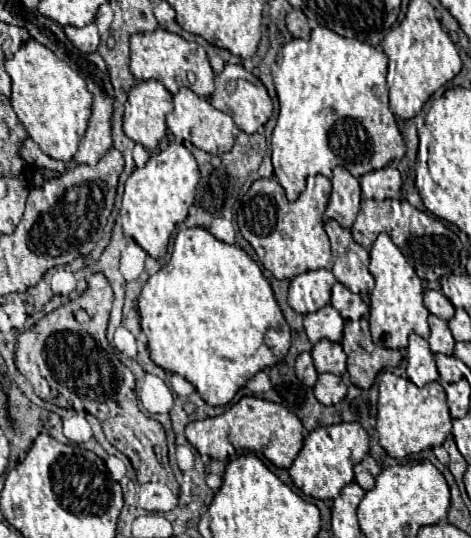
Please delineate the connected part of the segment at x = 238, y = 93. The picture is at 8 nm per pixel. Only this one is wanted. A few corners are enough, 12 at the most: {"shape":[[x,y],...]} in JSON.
{"shape":[[242,65],[216,75],[208,99],[244,133],[272,117],[272,99]]}

